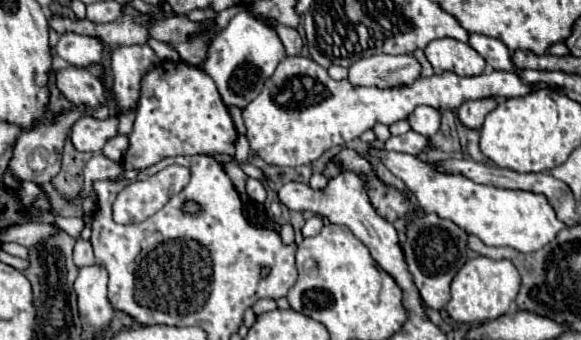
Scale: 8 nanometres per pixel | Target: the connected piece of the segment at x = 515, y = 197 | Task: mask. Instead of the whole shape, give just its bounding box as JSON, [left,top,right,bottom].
[370,150,564,252]

